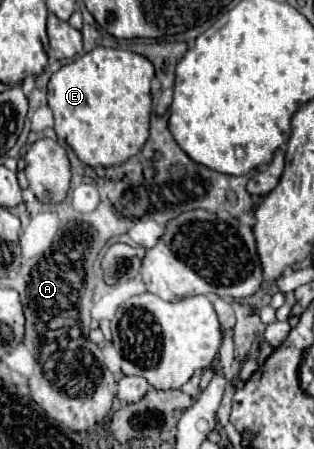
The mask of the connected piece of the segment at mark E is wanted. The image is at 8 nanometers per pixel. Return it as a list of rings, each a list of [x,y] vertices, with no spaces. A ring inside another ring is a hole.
[[[96,47],[64,65],[48,83],[48,107],[54,113],[56,135],[90,167],[122,165],[126,159],[138,155],[148,139],[152,77],[154,65],[146,57],[122,49]]]

